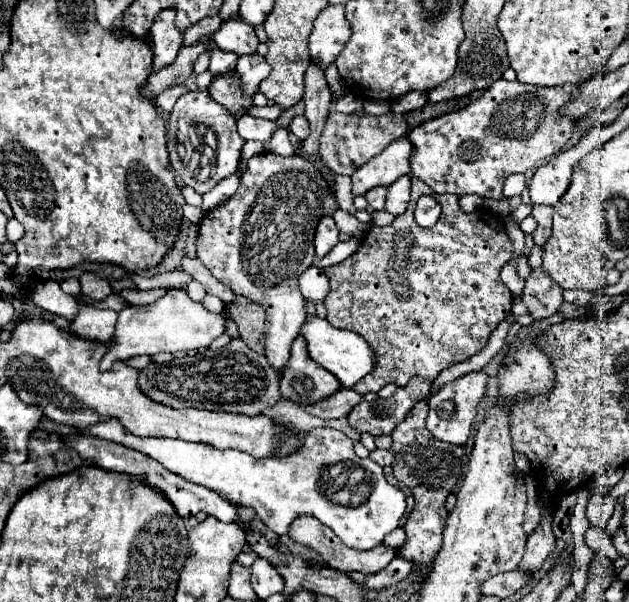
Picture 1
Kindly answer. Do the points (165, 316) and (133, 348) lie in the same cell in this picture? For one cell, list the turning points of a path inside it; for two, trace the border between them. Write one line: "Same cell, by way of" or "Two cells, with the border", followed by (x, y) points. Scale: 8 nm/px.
Same cell, by way of (137, 348)

